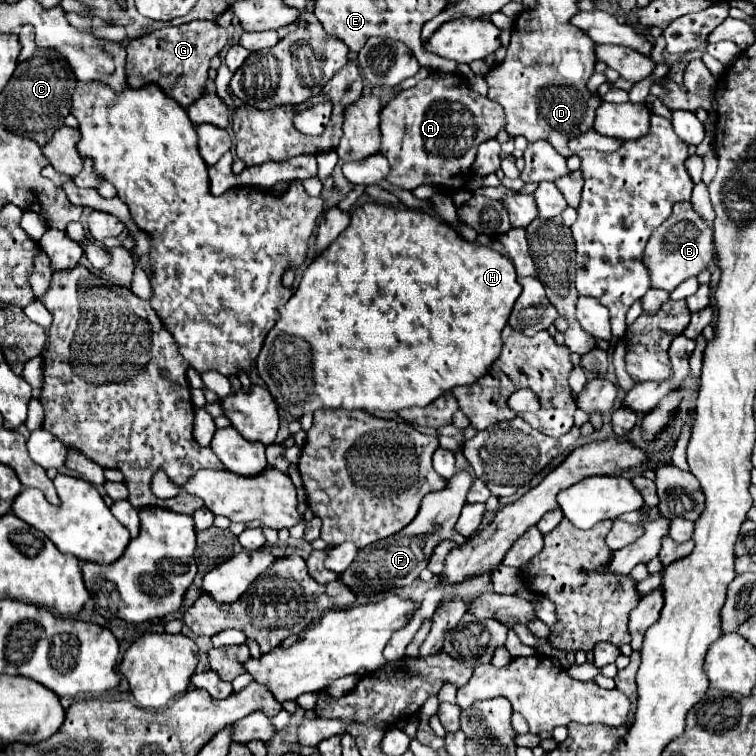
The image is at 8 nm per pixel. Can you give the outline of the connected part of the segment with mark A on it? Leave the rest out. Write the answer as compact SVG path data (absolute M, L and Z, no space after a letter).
M442 71L398 93L382 109L380 119L380 153L392 169L388 181L408 191L418 185L440 185L446 191L462 189L472 175L478 145L506 129L506 117L496 101L474 93L462 75Z

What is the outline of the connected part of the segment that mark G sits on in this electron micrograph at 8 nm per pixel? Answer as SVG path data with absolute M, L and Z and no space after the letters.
M190 21L184 25L164 25L150 35L132 39L126 47L126 81L130 87L140 87L142 83L160 85L168 97L188 107L194 99L204 93L208 81L210 59L227 44L226 27L216 21Z

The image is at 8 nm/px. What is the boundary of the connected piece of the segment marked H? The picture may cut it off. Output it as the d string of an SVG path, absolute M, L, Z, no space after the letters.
M364 203L352 213L352 221L348 229L342 231L338 239L308 265L290 301L282 305L282 309L278 309L280 319L264 339L264 345L256 359L256 371L260 379L266 383L272 399L290 419L300 419L304 413L314 413L318 409L348 409L348 411L364 409L368 413L372 411L396 413L404 407L414 407L414 405L426 407L434 399L438 399L442 393L458 385L472 385L474 381L478 381L478 377L486 375L492 363L500 357L500 351L502 351L500 333L504 325L508 323L510 309L514 307L514 301L518 299L520 291L522 291L522 285L516 281L514 265L500 251L494 251L484 245L474 245L462 239L452 227L440 223L436 217L428 213L412 211L404 207L400 209L400 207L388 207L378 203Z

